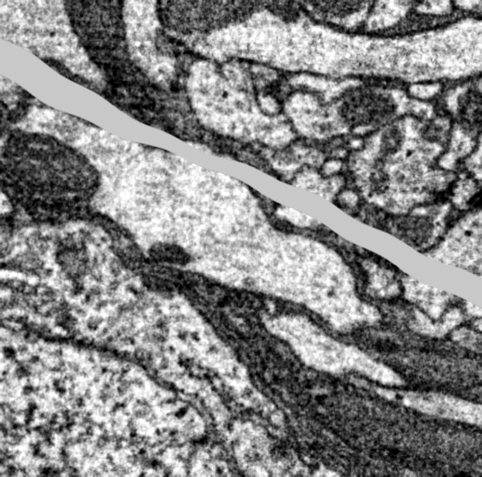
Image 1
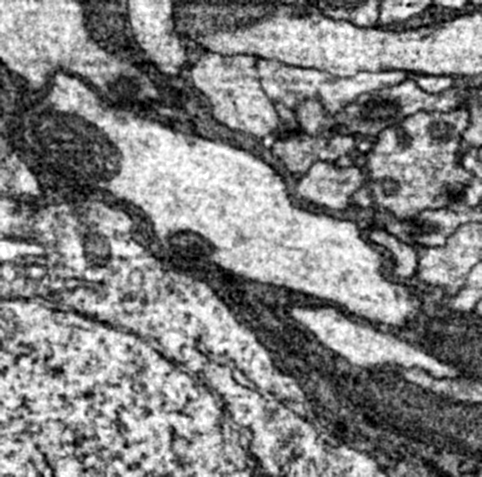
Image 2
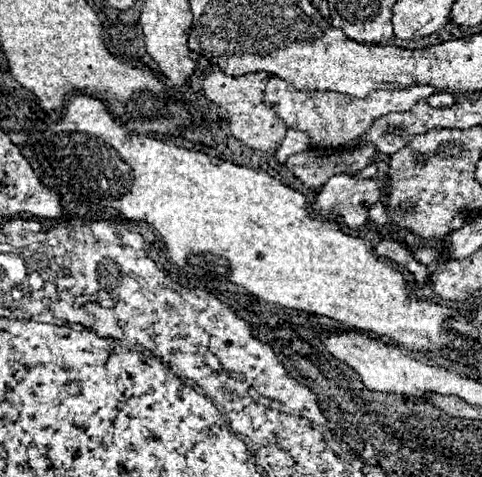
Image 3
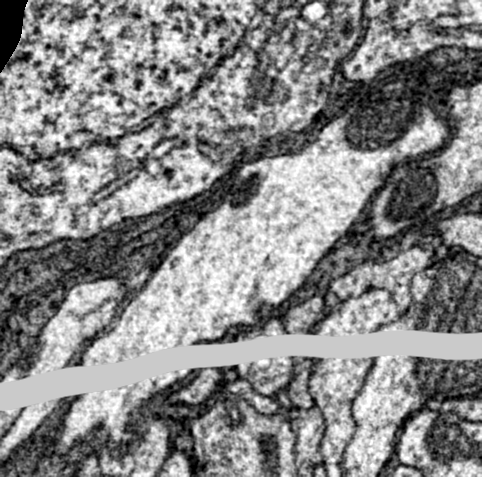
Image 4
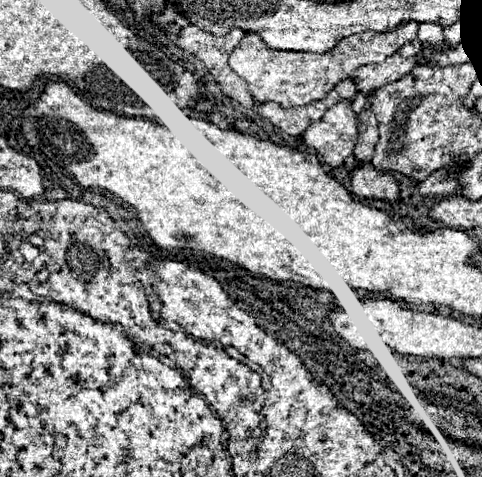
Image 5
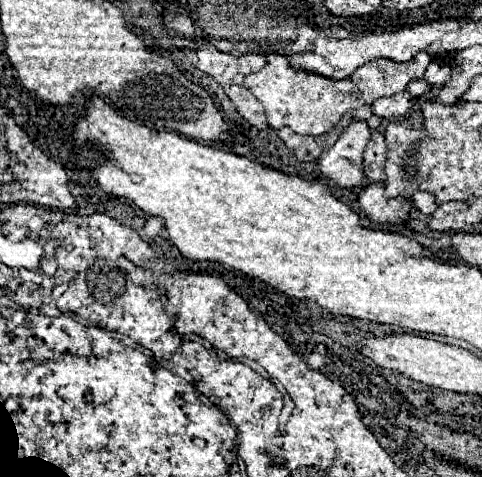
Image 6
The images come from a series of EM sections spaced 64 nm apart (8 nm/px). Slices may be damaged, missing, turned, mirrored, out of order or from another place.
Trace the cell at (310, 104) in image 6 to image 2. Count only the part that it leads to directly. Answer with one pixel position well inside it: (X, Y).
(288, 85)

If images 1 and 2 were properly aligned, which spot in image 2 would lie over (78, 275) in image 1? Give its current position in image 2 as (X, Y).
(98, 254)

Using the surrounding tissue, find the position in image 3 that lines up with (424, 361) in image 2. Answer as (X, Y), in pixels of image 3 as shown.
(435, 380)

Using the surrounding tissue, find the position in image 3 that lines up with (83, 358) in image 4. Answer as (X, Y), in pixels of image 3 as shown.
(434, 354)

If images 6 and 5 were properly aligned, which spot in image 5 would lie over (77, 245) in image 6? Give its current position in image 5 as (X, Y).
(57, 232)

